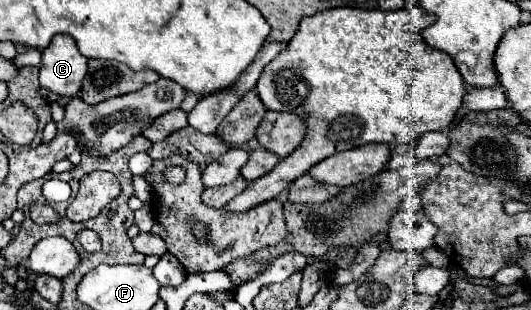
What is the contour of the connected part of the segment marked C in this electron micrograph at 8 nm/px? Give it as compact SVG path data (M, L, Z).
M57 34L47 50L43 50L39 84L61 98L71 98L79 94L85 74L87 58L79 54L75 40L71 36Z

